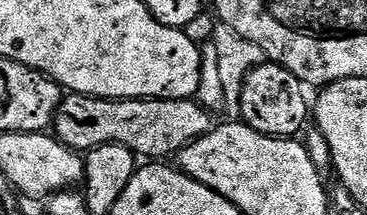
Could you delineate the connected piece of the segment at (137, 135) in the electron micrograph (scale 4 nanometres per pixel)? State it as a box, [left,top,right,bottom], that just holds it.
[52,93,212,159]

